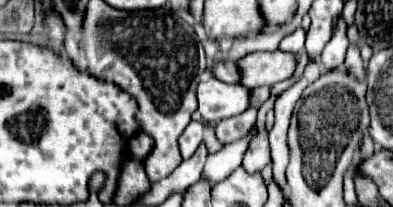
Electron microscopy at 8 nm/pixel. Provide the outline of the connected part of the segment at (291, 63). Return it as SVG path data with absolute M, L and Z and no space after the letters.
M279 49L249 53L245 59L239 61L239 67L243 69L243 85L251 89L263 85L273 87L275 83L293 77L297 67L297 55Z

